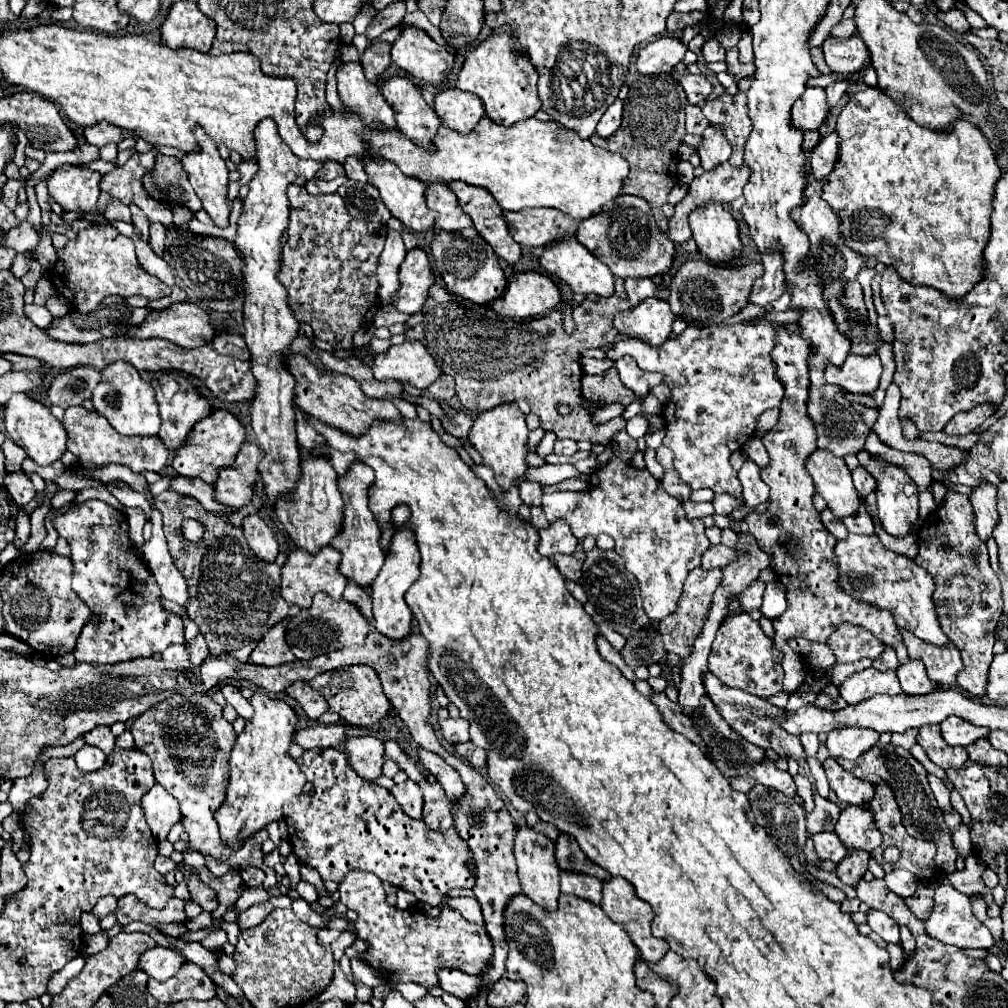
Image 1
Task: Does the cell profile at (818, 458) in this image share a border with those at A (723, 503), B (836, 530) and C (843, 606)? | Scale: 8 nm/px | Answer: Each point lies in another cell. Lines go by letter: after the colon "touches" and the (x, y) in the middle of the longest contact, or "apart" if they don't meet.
A: apart
B: touches (833, 514)
C: touches (808, 471)

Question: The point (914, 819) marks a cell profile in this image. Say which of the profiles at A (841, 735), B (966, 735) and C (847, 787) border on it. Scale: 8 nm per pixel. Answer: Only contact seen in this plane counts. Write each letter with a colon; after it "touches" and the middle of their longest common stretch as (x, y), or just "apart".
A: touches (860, 755)
B: apart
C: touches (853, 774)

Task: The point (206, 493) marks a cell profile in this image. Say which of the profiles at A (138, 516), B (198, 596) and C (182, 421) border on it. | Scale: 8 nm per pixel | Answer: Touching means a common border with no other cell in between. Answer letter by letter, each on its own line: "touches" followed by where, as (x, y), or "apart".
A: apart
B: touches (197, 501)
C: apart

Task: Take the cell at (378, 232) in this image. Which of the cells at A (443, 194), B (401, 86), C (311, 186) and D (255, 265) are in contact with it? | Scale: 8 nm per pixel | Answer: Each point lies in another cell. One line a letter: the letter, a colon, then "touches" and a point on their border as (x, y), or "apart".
A: apart
B: apart
C: touches (319, 194)
D: touches (285, 288)

